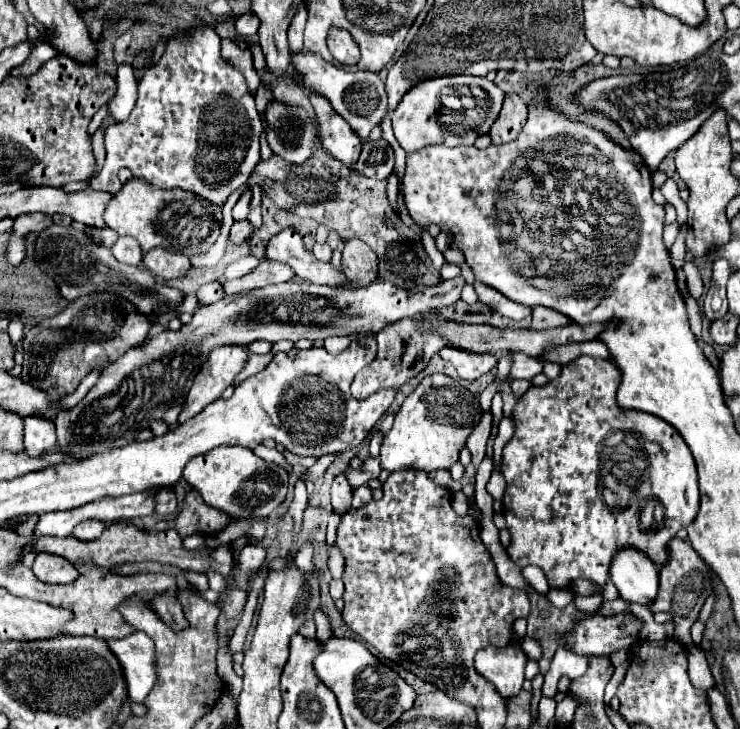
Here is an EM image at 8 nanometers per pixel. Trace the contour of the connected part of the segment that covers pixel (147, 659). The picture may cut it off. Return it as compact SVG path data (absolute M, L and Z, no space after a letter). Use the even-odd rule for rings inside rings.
M135 632L125 638L107 642L109 650L115 654L123 668L129 698L135 702L143 702L157 680L153 640L149 640L149 636L145 636L143 632Z

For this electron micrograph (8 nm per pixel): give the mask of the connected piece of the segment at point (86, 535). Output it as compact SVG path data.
M85 520L77 524L77 528L73 530L73 536L77 536L79 540L97 540L97 536L101 536L103 530L105 530L105 522Z

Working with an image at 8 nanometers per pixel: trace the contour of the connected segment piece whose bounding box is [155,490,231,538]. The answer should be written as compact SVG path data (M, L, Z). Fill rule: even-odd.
M191 490L185 496L185 502L181 504L181 512L177 514L177 518L173 522L159 522L155 526L155 532L163 528L173 528L179 532L181 538L187 538L197 532L209 536L223 530L229 524L229 520L231 518L223 512L207 506L197 490Z

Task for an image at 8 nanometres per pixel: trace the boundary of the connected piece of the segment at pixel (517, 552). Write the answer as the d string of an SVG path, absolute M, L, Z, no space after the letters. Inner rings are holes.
M579 356L577 360L563 364L561 374L545 386L529 386L513 410L515 434L505 444L501 462L501 470L507 480L503 506L507 530L511 532L507 552L519 566L541 566L551 588L569 586L581 576L603 586L609 580L609 556L613 556L621 544L637 544L637 548L649 552L653 560L663 564L669 540L685 528L685 524L691 524L699 510L699 506L689 506L685 498L689 478L695 472L695 460L689 446L665 420L653 414L619 408L615 400L619 382L621 370L613 360ZM631 494L633 500L629 502L627 498ZM609 504L621 504L625 508L609 508Z

